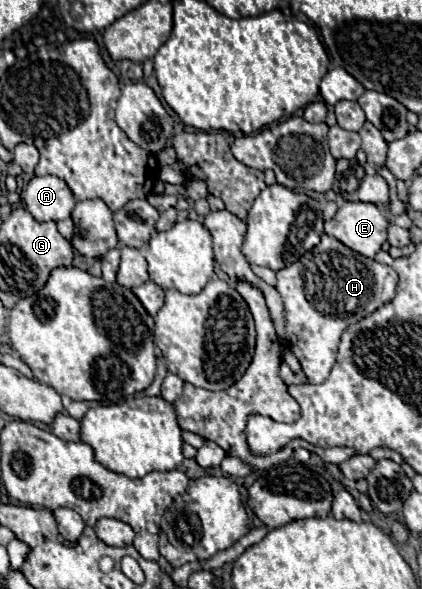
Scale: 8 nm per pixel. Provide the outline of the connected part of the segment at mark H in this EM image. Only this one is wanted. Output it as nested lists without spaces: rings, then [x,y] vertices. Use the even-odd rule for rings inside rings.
[[[322,234],[320,244],[294,264],[276,270],[276,290],[284,304],[290,348],[310,384],[322,384],[328,378],[336,362],[342,332],[390,302],[396,294],[396,286],[398,276],[394,268],[350,250],[328,234]]]

